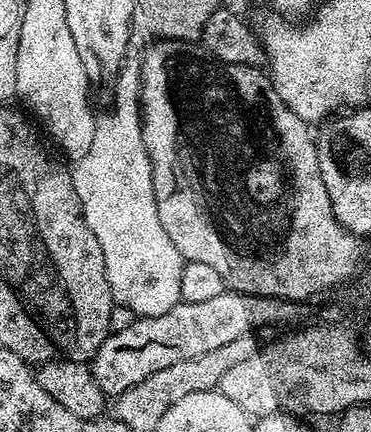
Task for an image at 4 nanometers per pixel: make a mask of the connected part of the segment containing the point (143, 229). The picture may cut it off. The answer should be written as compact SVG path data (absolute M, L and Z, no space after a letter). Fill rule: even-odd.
M130 55L123 60L113 85L114 106L103 117L101 114L97 118L96 135L92 144L79 161L73 162L70 169L72 187L76 187L82 214L92 235L96 235L100 243L100 251L104 251L105 275L115 302L133 311L136 317L155 317L164 315L181 301L180 280L185 262L180 251L176 251L176 243L168 239L168 231L164 231L160 215L156 211L152 163L142 138L142 66L137 56L134 58Z

